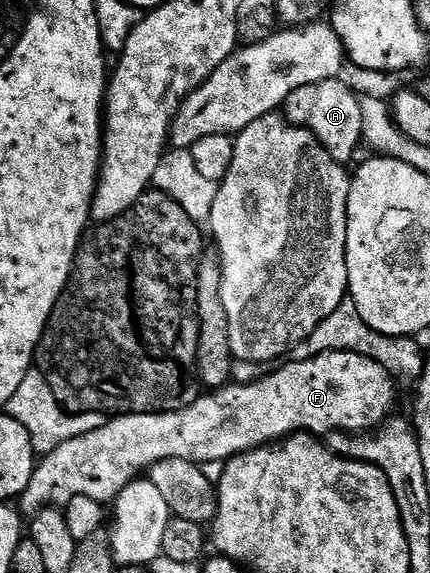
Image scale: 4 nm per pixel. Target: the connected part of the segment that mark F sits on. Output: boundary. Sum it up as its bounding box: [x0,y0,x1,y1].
[20,351,399,513]

